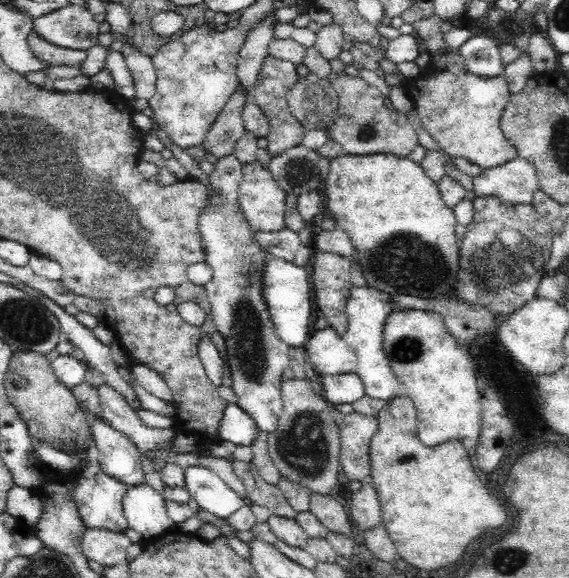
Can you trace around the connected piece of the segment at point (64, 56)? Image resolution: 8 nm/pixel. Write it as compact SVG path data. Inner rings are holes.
M34 32L27 35L27 43L32 51L32 56L42 61L47 66L78 66L80 67L88 59L86 50L66 49L56 47L48 41L40 38Z

